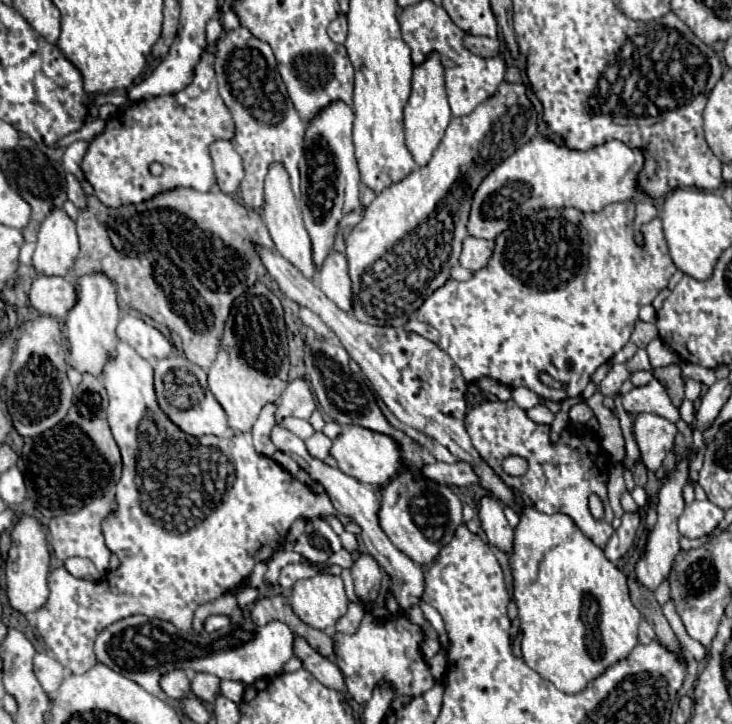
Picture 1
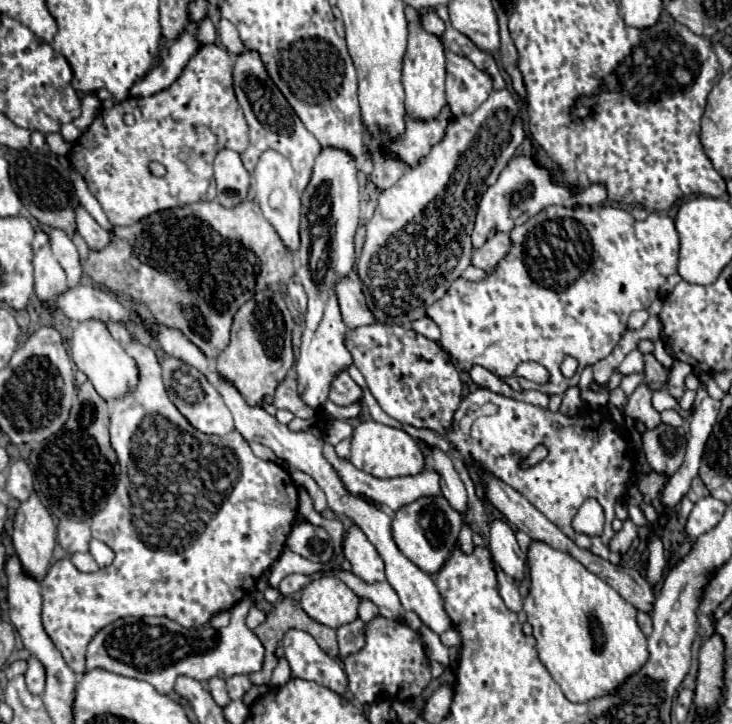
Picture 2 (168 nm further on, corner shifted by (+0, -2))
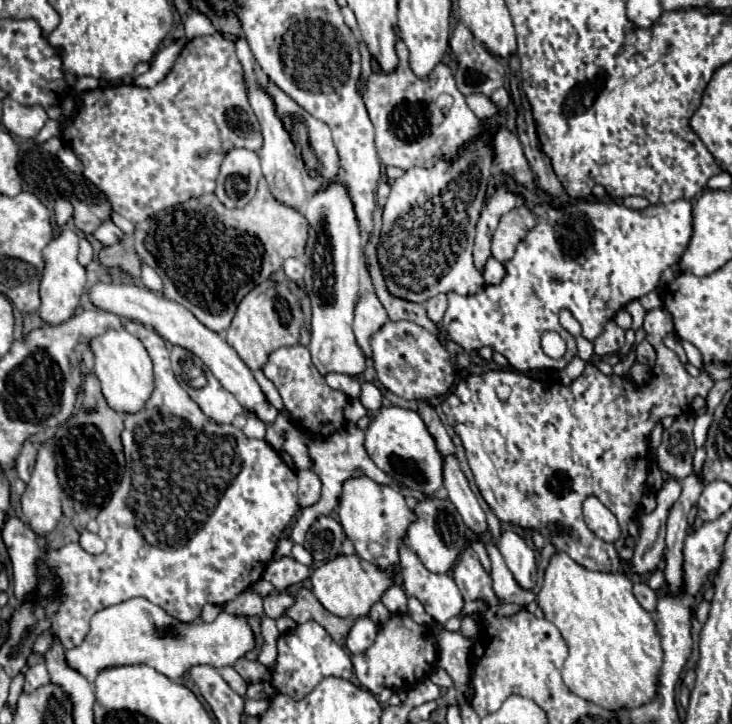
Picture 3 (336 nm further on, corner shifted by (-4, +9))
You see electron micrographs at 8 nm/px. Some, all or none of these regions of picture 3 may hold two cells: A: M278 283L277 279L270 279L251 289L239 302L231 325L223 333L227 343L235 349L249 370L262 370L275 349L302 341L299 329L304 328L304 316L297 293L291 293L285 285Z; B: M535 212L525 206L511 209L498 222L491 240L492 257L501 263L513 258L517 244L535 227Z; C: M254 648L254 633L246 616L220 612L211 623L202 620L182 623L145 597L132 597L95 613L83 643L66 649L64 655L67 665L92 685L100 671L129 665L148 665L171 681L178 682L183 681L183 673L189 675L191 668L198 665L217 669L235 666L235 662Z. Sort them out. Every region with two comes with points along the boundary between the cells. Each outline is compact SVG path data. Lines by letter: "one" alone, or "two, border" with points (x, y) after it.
A: one
B: one
C: one

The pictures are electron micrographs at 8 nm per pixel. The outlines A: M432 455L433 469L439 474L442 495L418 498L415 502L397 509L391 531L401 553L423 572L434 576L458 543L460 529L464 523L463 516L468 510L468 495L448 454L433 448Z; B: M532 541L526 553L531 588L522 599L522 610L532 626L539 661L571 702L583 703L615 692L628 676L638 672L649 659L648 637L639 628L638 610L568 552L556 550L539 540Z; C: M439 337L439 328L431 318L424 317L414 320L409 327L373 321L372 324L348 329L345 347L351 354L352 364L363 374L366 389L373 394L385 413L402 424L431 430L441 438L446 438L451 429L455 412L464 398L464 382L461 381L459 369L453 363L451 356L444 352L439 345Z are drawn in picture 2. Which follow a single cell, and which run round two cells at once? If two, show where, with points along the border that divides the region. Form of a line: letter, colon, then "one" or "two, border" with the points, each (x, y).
A: two, border (442, 495), (452, 506), (463, 515)
B: one
C: two, border (408, 327), (429, 339), (437, 341)

